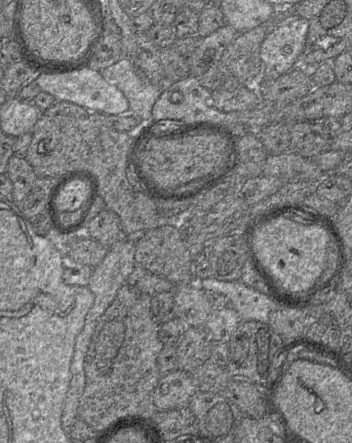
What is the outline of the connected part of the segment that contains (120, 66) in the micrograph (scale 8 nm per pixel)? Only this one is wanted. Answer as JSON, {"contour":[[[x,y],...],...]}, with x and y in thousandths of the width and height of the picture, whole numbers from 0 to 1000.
{"contour":[[[349,113],[347,131],[341,131],[318,153],[298,158],[293,174],[318,185],[352,212],[366,233],[366,251],[403,271],[398,289],[406,293],[435,287],[432,278],[423,278],[443,275],[432,271],[432,246],[440,230],[466,205],[463,196],[438,192],[426,183],[403,181],[381,160],[381,147],[372,131],[349,124]]]}

